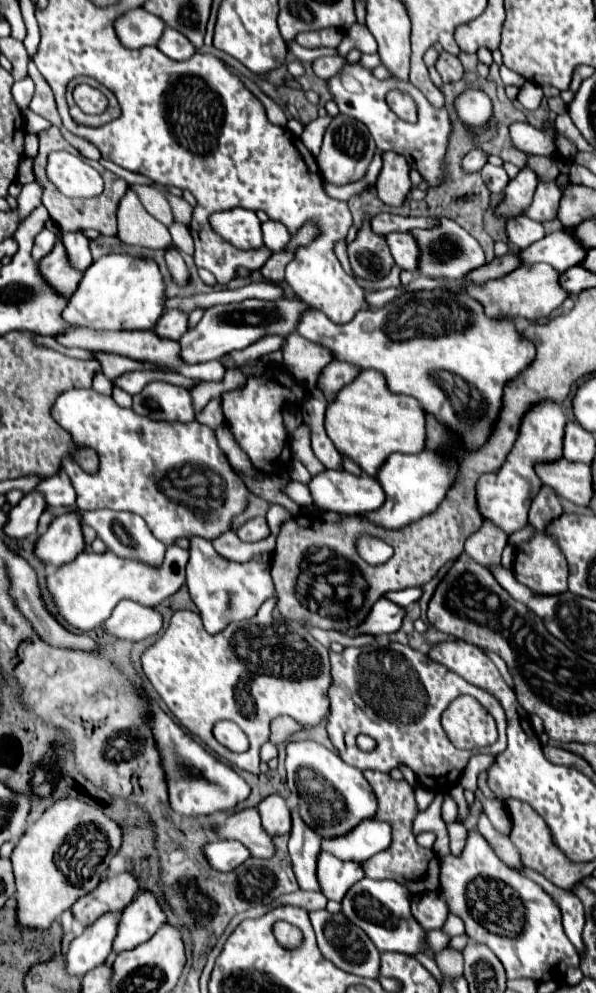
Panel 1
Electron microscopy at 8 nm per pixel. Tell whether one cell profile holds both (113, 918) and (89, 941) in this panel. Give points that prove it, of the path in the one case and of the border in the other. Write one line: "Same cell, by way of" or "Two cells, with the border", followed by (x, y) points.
Same cell, by way of (98, 930)

